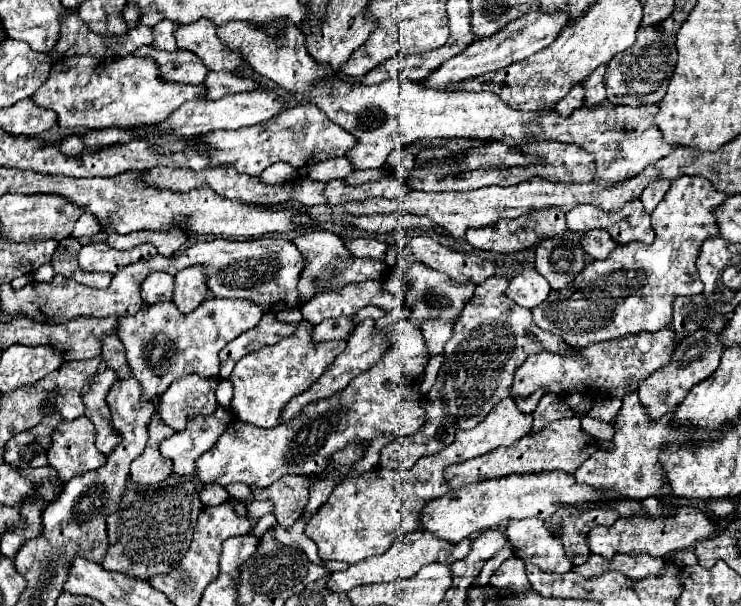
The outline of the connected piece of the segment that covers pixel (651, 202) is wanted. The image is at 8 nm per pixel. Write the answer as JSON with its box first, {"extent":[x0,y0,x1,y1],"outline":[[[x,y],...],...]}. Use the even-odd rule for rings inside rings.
{"extent":[641,180,669,212],"outline":[[[657,180],[657,184],[649,184],[649,188],[645,188],[645,192],[641,194],[641,202],[645,206],[647,212],[653,212],[657,208],[657,204],[663,200],[665,192],[669,190],[669,180]]]}

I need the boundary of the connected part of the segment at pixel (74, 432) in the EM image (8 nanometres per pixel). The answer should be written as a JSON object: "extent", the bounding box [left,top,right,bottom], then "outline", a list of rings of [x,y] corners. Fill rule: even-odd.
{"extent":[47,416,105,482],"outline":[[[85,416],[65,420],[55,428],[47,458],[63,482],[105,464],[105,456],[95,448],[95,428]]]}

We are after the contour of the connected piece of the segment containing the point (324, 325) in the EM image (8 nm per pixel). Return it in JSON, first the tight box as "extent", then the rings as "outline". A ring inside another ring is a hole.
{"extent":[313,316,355,342],"outline":[[[345,316],[343,318],[337,318],[337,320],[323,320],[321,324],[317,324],[317,328],[313,332],[313,340],[315,342],[323,342],[323,340],[349,338],[349,332],[353,328],[355,328],[355,324],[349,318],[345,318]]]}

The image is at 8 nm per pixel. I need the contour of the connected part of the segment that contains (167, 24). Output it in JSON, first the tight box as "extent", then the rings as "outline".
{"extent":[153,20,179,52],"outline":[[[161,20],[159,24],[153,26],[153,48],[159,48],[159,50],[167,50],[167,52],[173,52],[177,50],[177,44],[175,44],[175,38],[173,38],[173,32],[179,24],[173,24],[171,20]]]}

